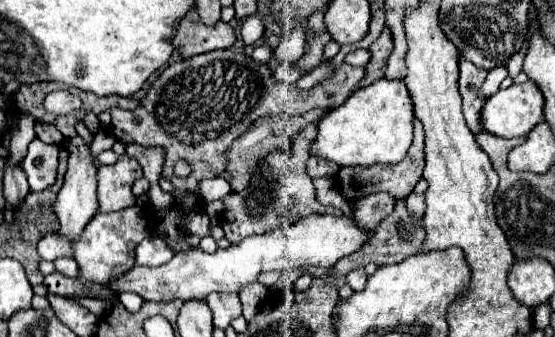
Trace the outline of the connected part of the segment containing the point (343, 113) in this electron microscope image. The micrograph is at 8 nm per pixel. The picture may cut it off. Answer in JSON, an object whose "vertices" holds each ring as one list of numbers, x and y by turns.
{"vertices":[[378,79,372,85,352,93,346,103,328,111,318,123,318,137,312,143,312,155,320,155,340,167,370,167,374,163,400,163,412,143,414,103,408,87,398,79]]}

